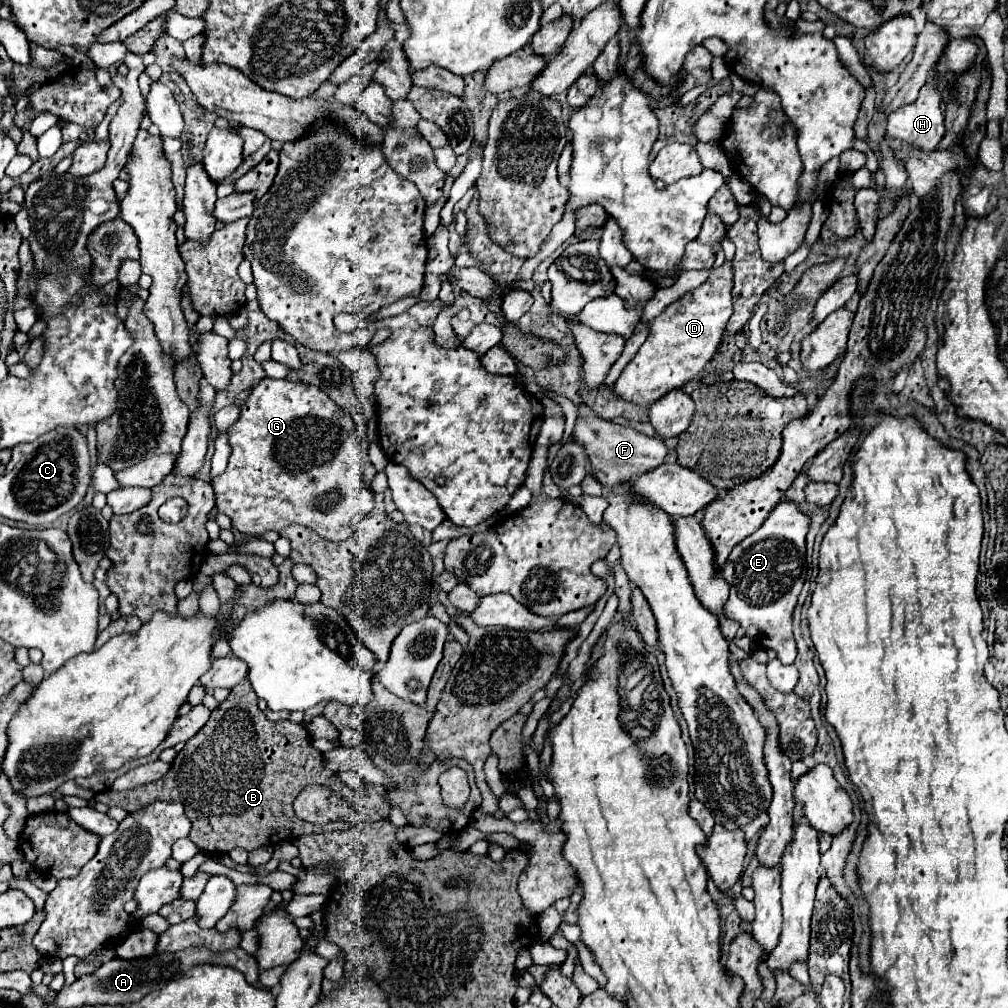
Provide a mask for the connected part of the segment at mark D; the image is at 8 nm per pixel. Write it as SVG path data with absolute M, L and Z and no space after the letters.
M727 261L721 267L713 269L709 279L701 287L671 303L659 317L655 317L649 323L647 341L641 345L639 353L629 361L629 365L617 379L615 395L641 407L649 407L665 393L683 387L689 379L703 373L705 365L717 353L717 347L723 341L725 325L733 313L731 289L733 265L731 261Z

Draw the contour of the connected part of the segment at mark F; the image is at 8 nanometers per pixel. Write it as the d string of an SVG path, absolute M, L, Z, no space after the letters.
M579 405L577 409L579 413L577 413L577 425L575 425L575 441L585 447L589 455L589 473L603 487L615 487L625 479L633 479L665 463L669 449L661 439L647 437L625 425L613 425L611 421L597 417L587 405Z

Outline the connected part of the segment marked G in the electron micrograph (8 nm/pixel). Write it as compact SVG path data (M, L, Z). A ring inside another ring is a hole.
M263 379L251 391L251 395L247 397L239 421L229 427L229 443L231 443L231 449L233 449L233 453L229 457L229 465L227 465L227 469L221 475L217 475L217 477L211 479L211 485L215 489L219 513L225 513L227 517L231 517L233 527L239 533L261 535L265 531L281 531L289 523L299 523L299 525L305 525L305 527L313 529L317 535L321 535L327 541L345 541L349 535L353 535L353 529L357 529L357 521L365 519L371 513L371 509L375 507L373 491L369 491L365 487L363 479L361 479L361 473L363 473L363 453L359 449L359 439L357 439L357 433L355 433L355 423L353 423L353 419L339 405L335 405L315 385L307 385L307 383L301 383L301 381L293 383L293 381L287 381L287 379Z

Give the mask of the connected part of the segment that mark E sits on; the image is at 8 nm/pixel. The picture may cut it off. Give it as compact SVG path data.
M781 501L767 521L745 541L733 547L721 577L731 587L725 615L737 621L761 649L773 649L783 665L791 665L797 657L793 639L793 609L805 581L805 535L811 517L807 517L795 501Z

